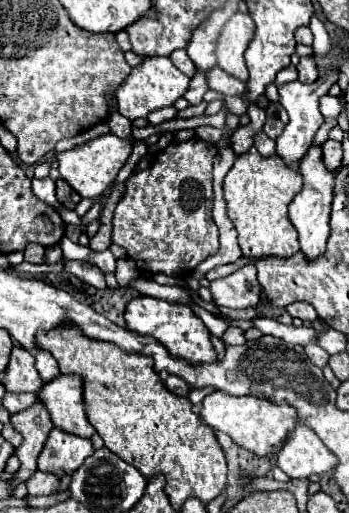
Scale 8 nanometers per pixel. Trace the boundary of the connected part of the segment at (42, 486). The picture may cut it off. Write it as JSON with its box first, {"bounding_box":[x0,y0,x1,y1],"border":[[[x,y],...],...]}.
{"bounding_box":[26,470,60,496],"border":[[[36,470],[34,476],[30,476],[26,484],[28,484],[30,496],[48,496],[48,494],[58,492],[60,478],[56,474],[44,474],[44,472]]]}

